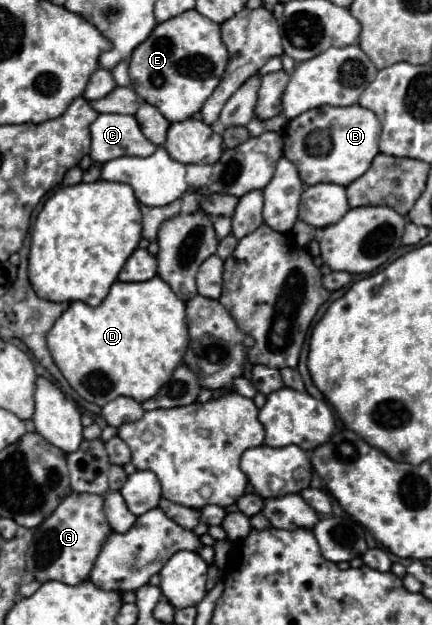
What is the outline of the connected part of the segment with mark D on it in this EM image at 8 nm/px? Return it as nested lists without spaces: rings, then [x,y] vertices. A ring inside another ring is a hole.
[[[158,275],[142,283],[116,281],[98,307],[70,303],[48,331],[48,349],[70,387],[100,407],[120,395],[140,403],[152,399],[182,363],[186,347],[186,303]]]

